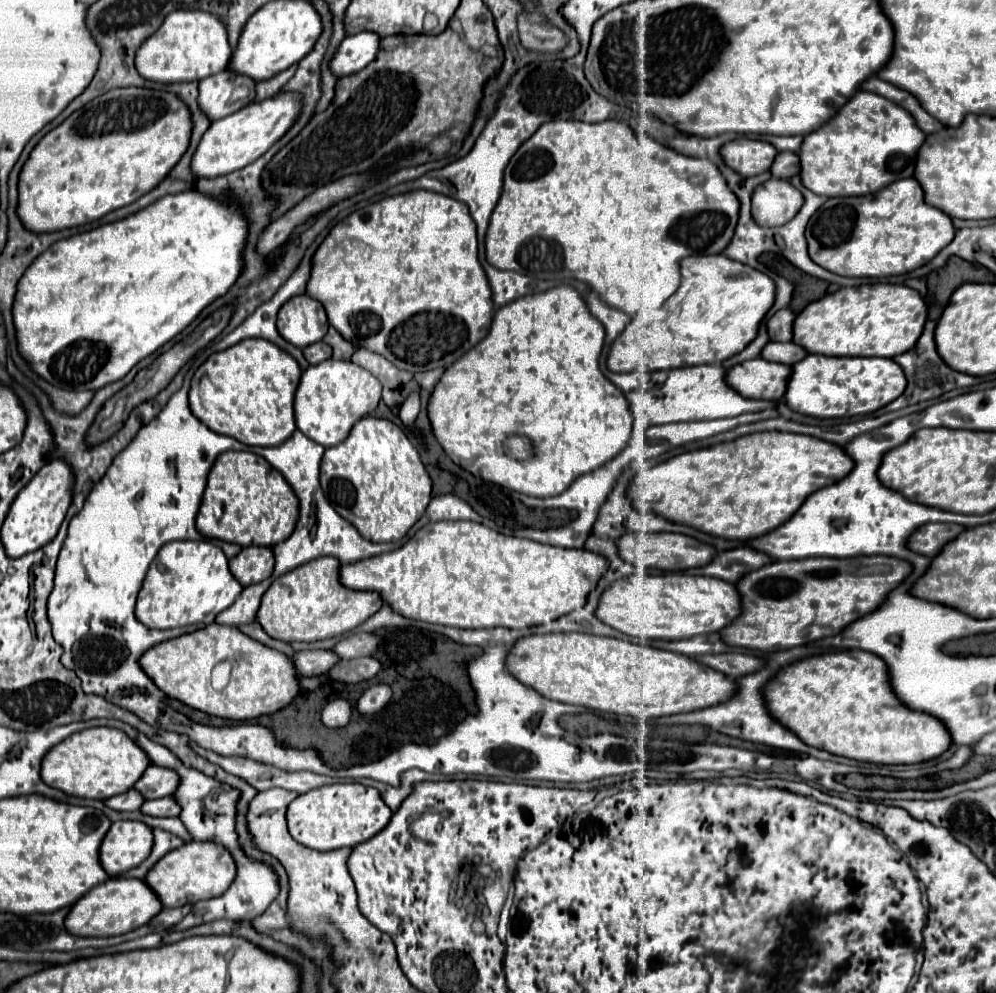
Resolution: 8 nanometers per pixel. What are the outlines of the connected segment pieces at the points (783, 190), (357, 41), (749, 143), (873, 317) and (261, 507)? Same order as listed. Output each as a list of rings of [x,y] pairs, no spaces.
[[[771,177],[753,191],[751,213],[761,227],[779,227],[791,221],[803,205],[803,195],[783,179]]]
[[[371,31],[345,37],[337,55],[331,61],[333,73],[337,73],[339,77],[345,77],[345,75],[361,71],[379,53],[379,43],[381,43],[381,37]]]
[[[741,137],[741,139],[725,143],[721,147],[721,155],[725,163],[731,169],[735,169],[741,177],[753,177],[753,175],[761,175],[769,171],[777,155],[777,149],[767,141]]]
[[[873,283],[845,287],[809,303],[795,319],[793,341],[809,353],[826,356],[895,357],[915,347],[929,307],[919,291],[907,285]]]
[[[225,451],[217,457],[215,465],[211,467],[207,489],[201,501],[201,509],[197,515],[197,531],[209,539],[221,539],[229,543],[237,543],[241,547],[247,545],[263,545],[273,547],[279,541],[285,541],[299,519],[299,499],[285,477],[269,465],[263,457],[257,457],[249,451]]]

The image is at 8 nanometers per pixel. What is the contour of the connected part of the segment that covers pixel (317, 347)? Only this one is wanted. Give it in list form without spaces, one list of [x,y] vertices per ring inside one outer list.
[[[317,341],[317,343],[309,345],[309,347],[305,347],[303,355],[311,365],[317,365],[317,363],[321,363],[321,361],[325,361],[325,359],[329,359],[333,355],[333,347],[327,345],[325,341]]]

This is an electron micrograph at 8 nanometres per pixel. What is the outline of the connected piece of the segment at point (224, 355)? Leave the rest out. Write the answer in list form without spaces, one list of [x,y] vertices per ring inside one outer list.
[[[245,339],[209,357],[191,383],[189,407],[215,433],[229,435],[245,445],[273,447],[287,441],[297,429],[293,399],[299,379],[299,363],[287,351],[265,339]]]

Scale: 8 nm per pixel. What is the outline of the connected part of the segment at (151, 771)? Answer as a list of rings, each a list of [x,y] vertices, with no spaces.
[[[147,767],[143,777],[135,783],[137,791],[145,799],[159,799],[165,795],[173,795],[175,787],[179,785],[177,771],[171,771],[169,767]]]

